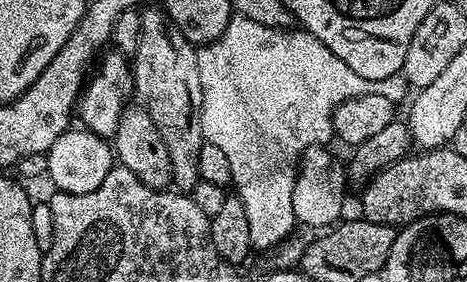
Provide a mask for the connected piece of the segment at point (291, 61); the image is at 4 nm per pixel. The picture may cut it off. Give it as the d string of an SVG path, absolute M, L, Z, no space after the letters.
M240 16L230 18L227 28L214 42L202 45L197 51L199 84L203 88L201 127L207 142L215 144L227 156L231 164L231 183L235 196L243 204L247 225L251 231L253 250L268 252L286 237L286 218L292 215L291 196L295 188L298 165L306 152L312 151L320 142L334 137L333 113L343 100L355 96L382 94L400 100L407 91L404 77L387 80L363 80L343 60L327 48L315 36L300 28L282 28L259 24Z

